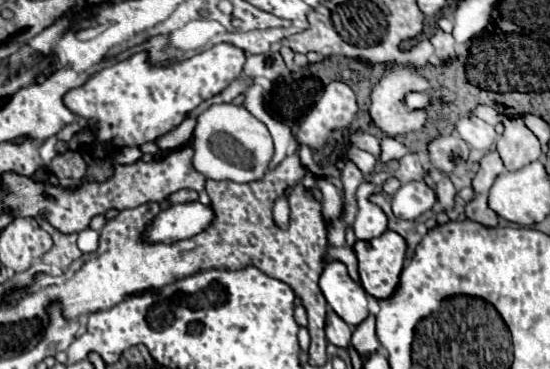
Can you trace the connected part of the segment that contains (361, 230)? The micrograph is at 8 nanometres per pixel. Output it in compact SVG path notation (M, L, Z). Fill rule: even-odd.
M363 182L357 189L357 217L353 223L353 233L359 241L369 241L373 237L379 237L387 229L387 217L385 213L369 201L376 186L369 182Z

